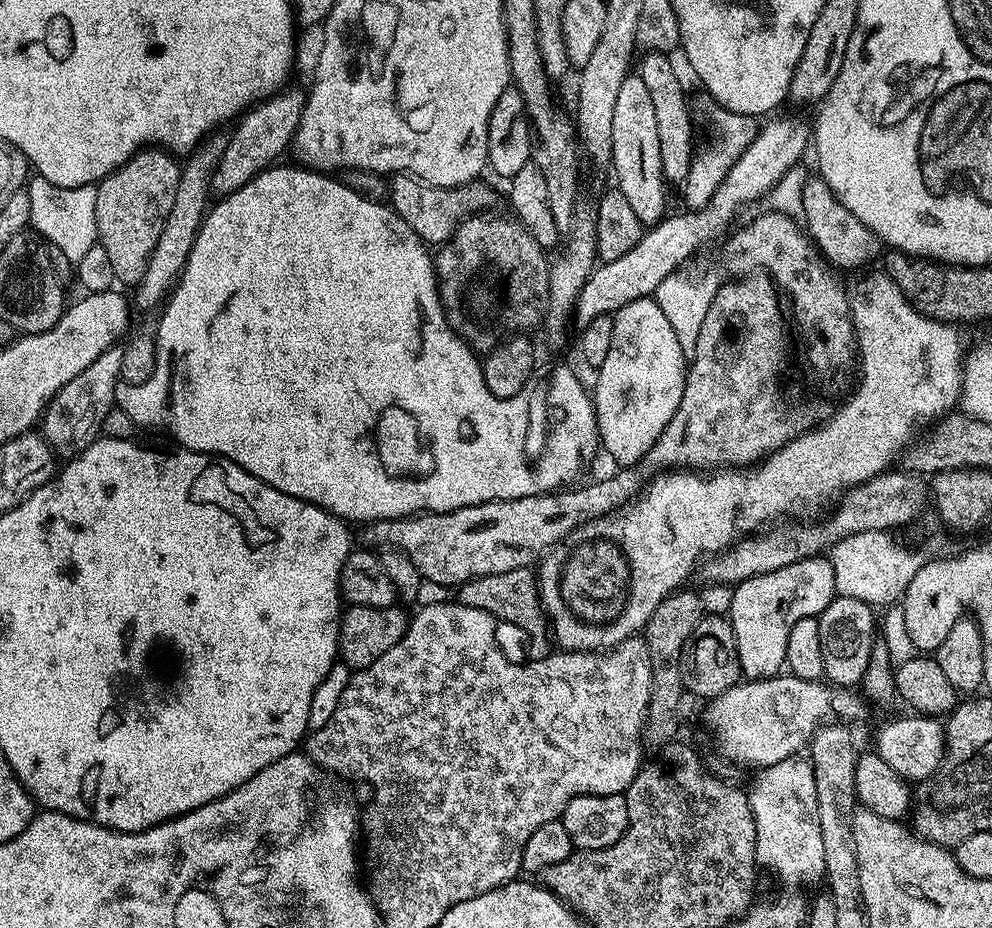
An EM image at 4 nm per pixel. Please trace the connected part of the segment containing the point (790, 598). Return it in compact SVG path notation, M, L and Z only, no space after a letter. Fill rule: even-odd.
M821 554L782 566L782 570L767 572L765 576L753 576L750 584L737 584L731 589L732 605L726 612L735 626L743 675L748 678L772 678L777 675L776 666L785 663L790 626L794 626L798 618L819 617L825 603L837 595L836 570L831 559Z

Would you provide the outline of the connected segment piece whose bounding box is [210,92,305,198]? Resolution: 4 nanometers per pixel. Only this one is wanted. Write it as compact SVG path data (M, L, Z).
M296 92L290 93L289 96L284 95L277 95L259 106L253 107L235 125L237 128L233 130L228 145L223 145L220 158L212 170L210 188L217 197L223 198L234 194L234 190L246 186L246 182L254 179L259 172L273 167L279 161L276 159L283 154L284 150L286 152L289 149L290 143L296 135L296 127L300 124L305 97L301 93L299 96Z

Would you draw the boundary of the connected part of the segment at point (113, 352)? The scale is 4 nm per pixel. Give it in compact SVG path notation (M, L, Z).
M113 346L102 353L82 374L74 374L48 401L42 413L43 435L55 449L72 448L79 450L97 435L102 418L116 403L116 385L121 379L122 354Z

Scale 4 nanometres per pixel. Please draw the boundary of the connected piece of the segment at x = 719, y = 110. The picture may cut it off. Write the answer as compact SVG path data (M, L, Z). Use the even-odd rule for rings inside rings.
M711 97L702 98L700 110L704 113L710 130L710 144L704 153L697 155L684 183L687 200L692 205L701 206L701 208L715 199L718 186L725 180L726 174L733 168L734 162L747 151L760 131L760 122L757 117L728 112Z

